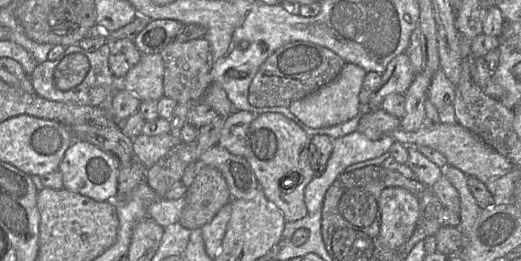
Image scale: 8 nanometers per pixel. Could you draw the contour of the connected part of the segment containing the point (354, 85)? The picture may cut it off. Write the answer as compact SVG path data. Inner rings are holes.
M345 63L339 76L309 96L293 102L288 109L310 128L328 128L355 117L360 110L359 93L366 71L353 63Z

